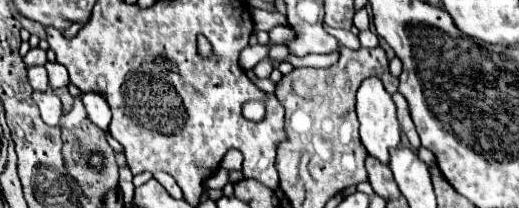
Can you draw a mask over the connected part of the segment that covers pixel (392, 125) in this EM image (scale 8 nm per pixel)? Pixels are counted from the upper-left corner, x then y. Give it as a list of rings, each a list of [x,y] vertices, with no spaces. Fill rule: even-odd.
[[[369,77],[361,83],[357,91],[357,117],[361,123],[361,141],[371,157],[381,161],[383,165],[389,163],[389,147],[399,147],[401,129],[395,115],[395,103],[391,95],[383,89],[383,83],[377,77]]]

